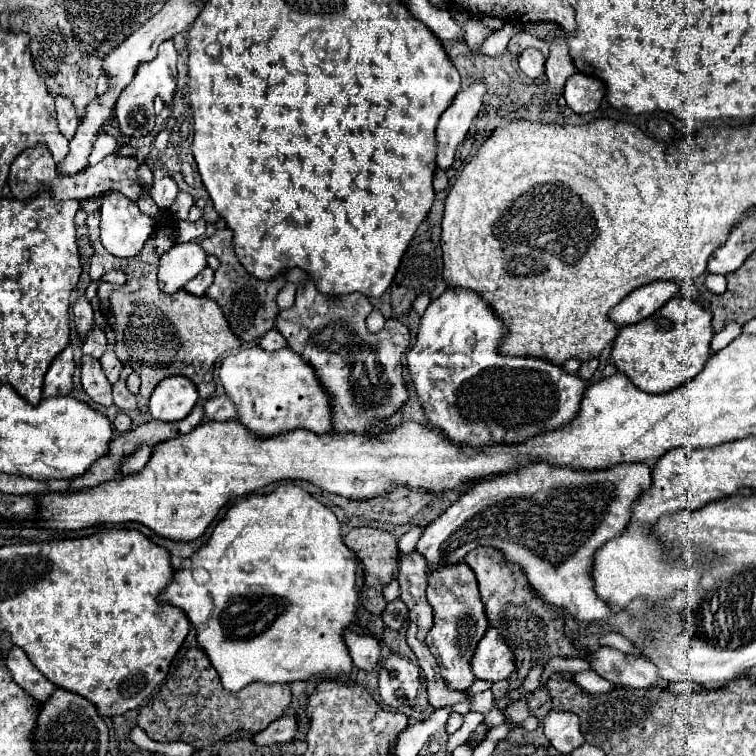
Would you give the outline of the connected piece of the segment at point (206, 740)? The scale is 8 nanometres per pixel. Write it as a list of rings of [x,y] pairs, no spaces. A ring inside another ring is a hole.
[[[189,649],[183,655],[177,671],[153,695],[151,707],[147,703],[145,707],[139,709],[137,725],[153,741],[161,741],[161,743],[183,741],[195,747],[207,747],[239,729],[245,729],[249,733],[263,731],[269,723],[273,723],[283,715],[289,703],[291,703],[291,691],[289,685],[285,683],[283,685],[249,683],[239,693],[225,691],[207,655],[201,649]]]

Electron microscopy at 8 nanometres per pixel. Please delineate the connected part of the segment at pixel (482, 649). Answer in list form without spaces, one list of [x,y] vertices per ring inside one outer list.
[[[489,627],[473,655],[473,673],[477,679],[501,681],[515,671],[515,657],[495,627]]]

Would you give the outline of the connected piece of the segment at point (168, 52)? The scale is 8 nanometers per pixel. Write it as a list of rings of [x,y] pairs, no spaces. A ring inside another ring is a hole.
[[[171,39],[161,43],[159,55],[153,61],[139,65],[133,81],[121,93],[121,99],[117,101],[117,107],[115,107],[115,119],[117,119],[117,127],[119,127],[121,135],[141,137],[141,135],[147,135],[155,129],[153,99],[159,95],[167,103],[175,96],[177,89],[177,67],[175,65],[177,65],[177,51],[173,47]]]

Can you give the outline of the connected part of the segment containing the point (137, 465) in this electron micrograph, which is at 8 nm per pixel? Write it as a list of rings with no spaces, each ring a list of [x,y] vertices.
[[[147,445],[137,447],[137,451],[131,453],[129,457],[125,457],[125,461],[121,463],[121,473],[123,473],[123,475],[131,475],[131,473],[143,469],[145,463],[149,461],[149,457],[151,457],[151,449],[149,449]]]

